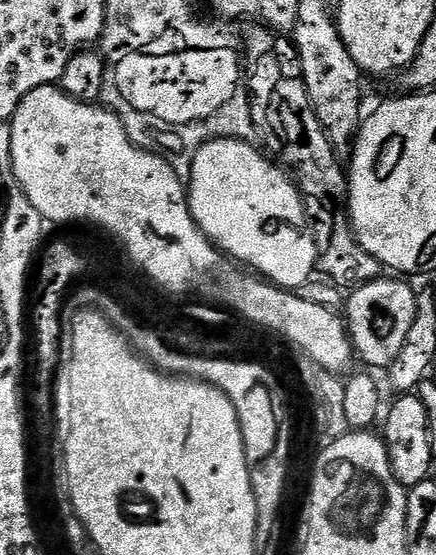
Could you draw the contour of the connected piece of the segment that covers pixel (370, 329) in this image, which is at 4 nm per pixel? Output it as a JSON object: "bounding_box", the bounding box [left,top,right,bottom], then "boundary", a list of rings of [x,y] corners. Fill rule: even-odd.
{"bounding_box":[347,280,418,369],"boundary":[[[375,280],[359,283],[349,293],[349,316],[347,327],[349,339],[358,357],[366,360],[368,367],[388,369],[403,348],[407,338],[407,330],[411,330],[411,322],[415,320],[418,293],[405,280]]]}

